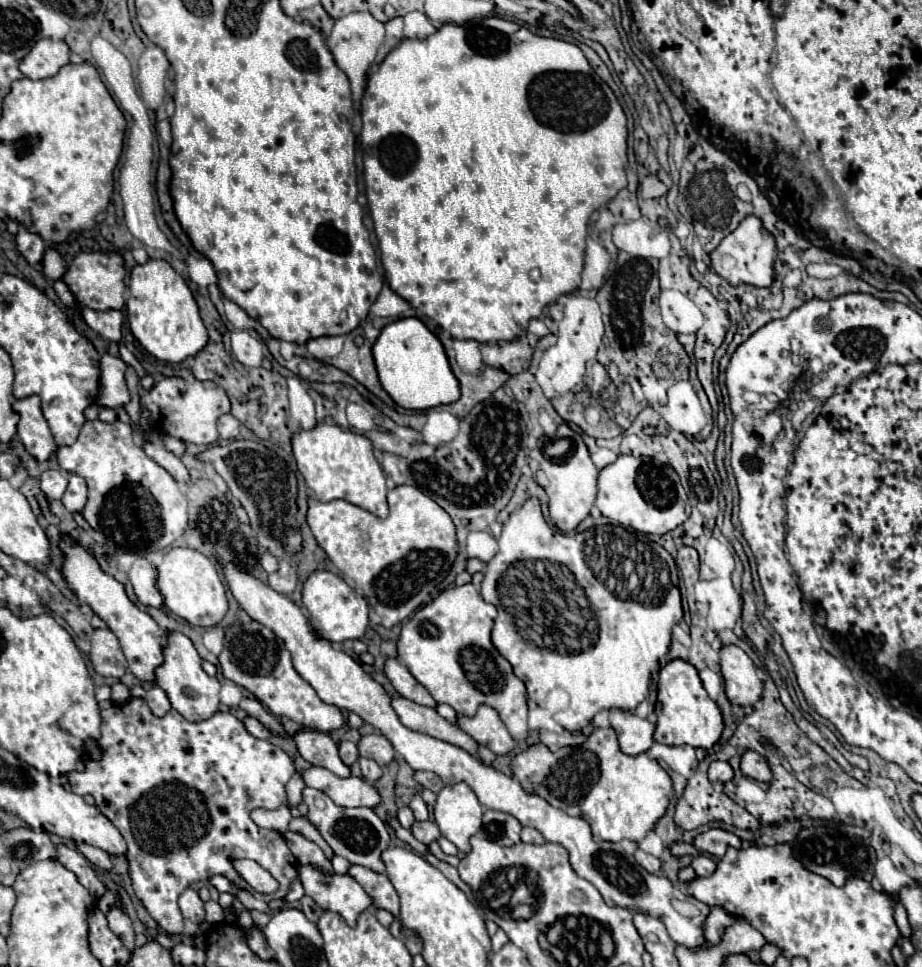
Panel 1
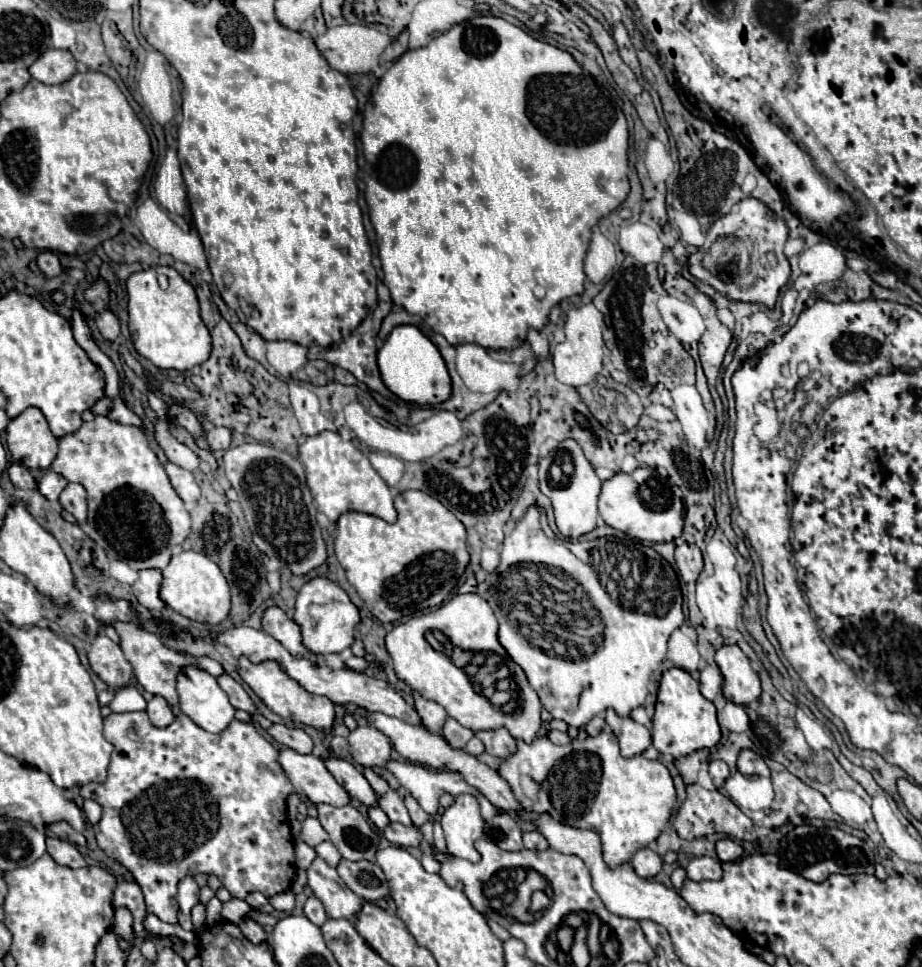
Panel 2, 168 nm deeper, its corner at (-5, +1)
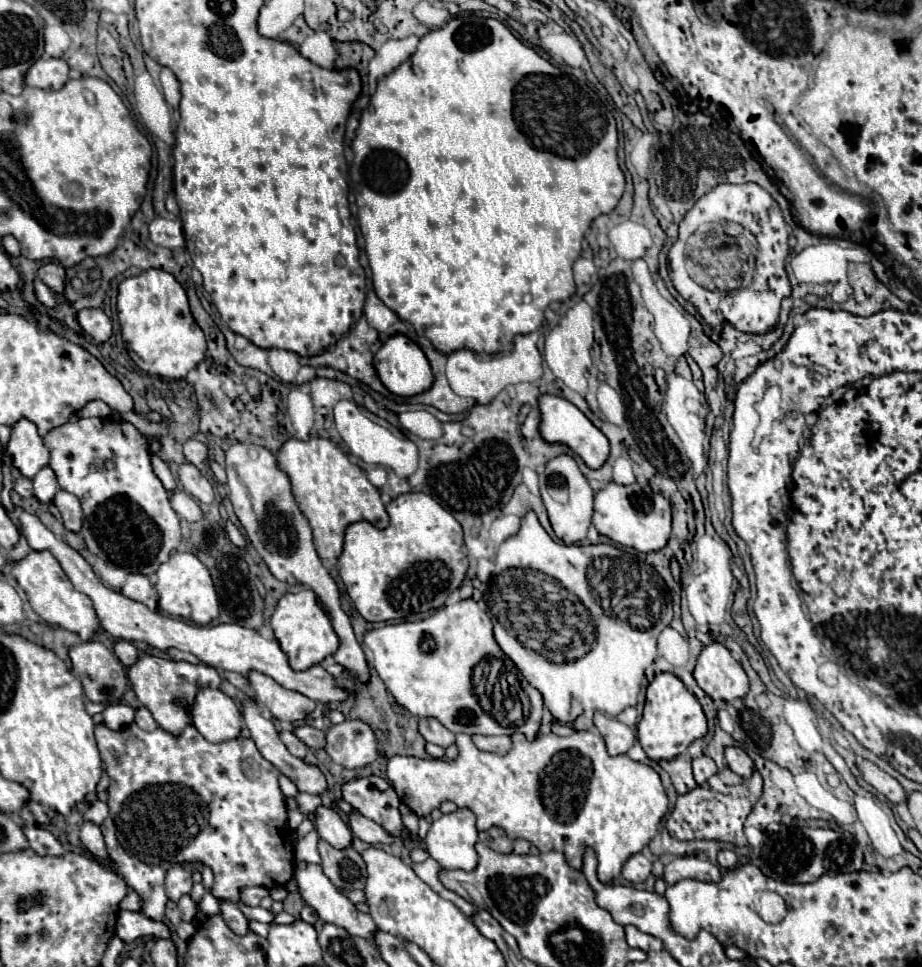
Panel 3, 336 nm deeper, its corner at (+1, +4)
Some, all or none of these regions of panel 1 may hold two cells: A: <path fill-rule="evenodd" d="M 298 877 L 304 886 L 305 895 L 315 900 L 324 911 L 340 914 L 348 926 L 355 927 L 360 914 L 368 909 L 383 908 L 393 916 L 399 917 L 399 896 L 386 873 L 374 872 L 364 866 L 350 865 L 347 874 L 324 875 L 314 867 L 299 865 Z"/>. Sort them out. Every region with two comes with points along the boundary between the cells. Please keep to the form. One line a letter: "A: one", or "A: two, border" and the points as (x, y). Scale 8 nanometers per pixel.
A: two, border (346, 875), (349, 875), (371, 897), (373, 908)

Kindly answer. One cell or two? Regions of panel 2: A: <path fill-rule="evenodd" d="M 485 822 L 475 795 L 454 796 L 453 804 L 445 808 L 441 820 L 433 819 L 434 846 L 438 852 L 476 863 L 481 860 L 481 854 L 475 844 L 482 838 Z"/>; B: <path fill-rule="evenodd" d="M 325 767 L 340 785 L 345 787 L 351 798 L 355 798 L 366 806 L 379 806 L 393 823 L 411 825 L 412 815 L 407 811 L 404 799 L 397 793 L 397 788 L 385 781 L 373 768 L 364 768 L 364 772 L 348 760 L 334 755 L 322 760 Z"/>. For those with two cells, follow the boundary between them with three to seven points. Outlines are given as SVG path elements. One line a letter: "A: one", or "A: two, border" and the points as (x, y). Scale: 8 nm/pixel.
A: two, border (440, 821), (444, 837), (447, 852)
B: two, border (364, 772), (363, 776), (373, 790), (378, 805)

